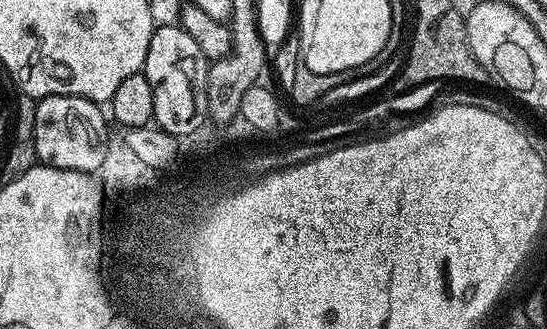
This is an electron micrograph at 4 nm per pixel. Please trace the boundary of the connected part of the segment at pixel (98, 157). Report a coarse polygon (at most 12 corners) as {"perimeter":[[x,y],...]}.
{"perimeter":[[85,97],[40,98],[33,123],[42,164],[98,172],[108,140]]}

